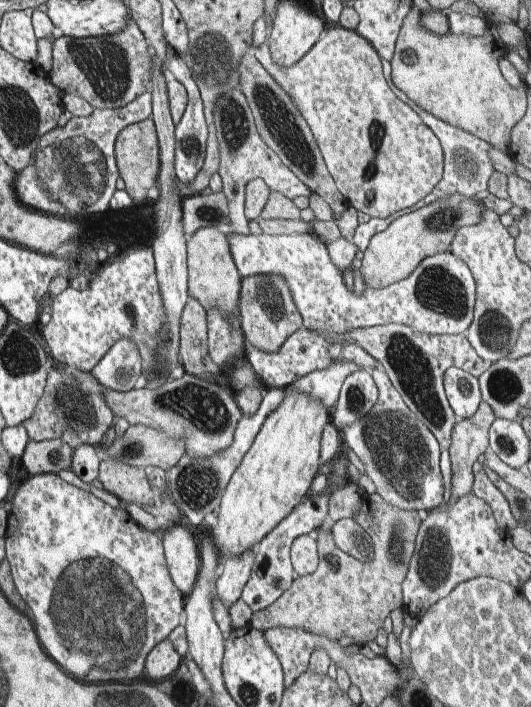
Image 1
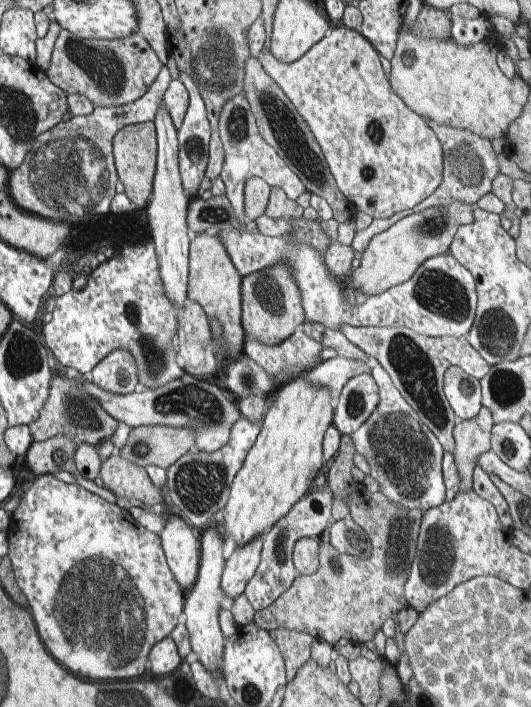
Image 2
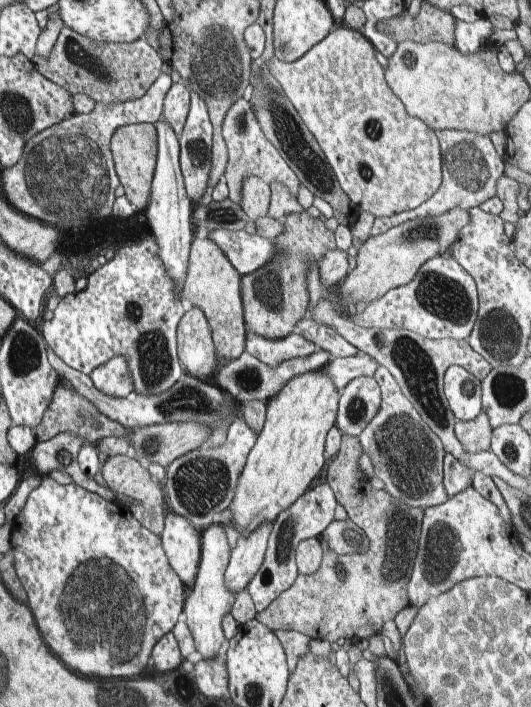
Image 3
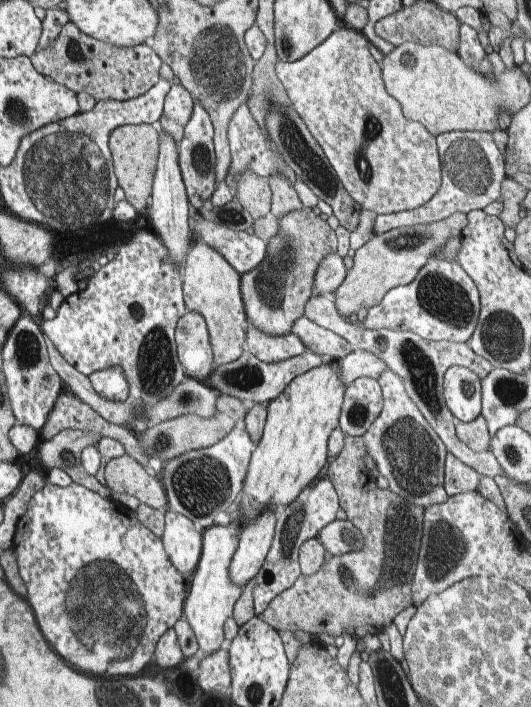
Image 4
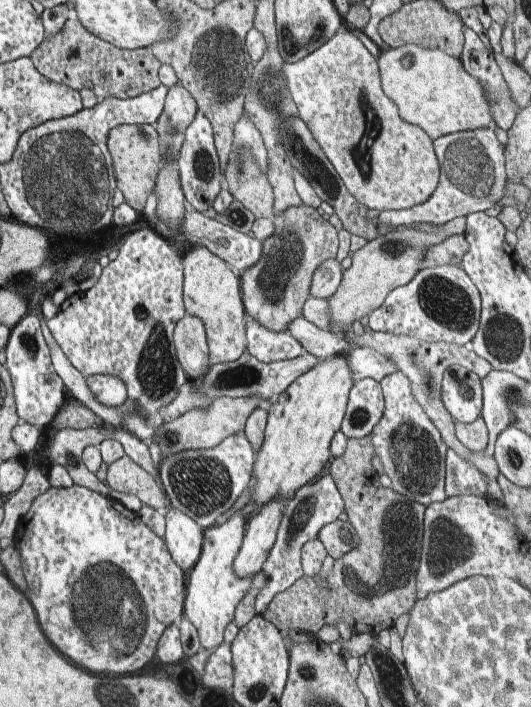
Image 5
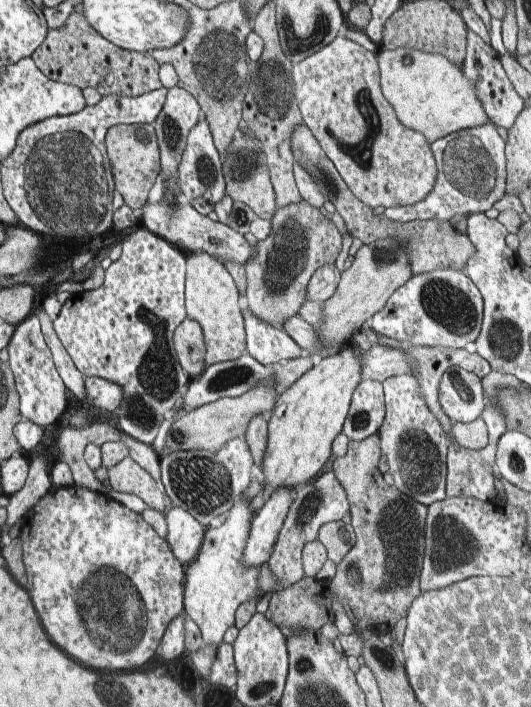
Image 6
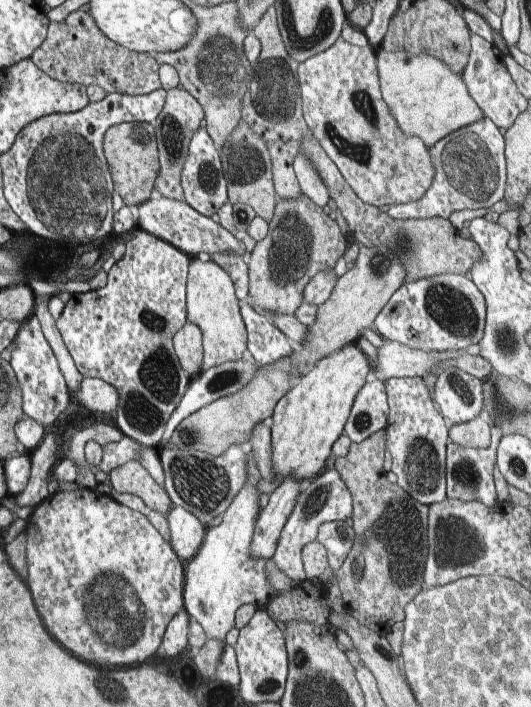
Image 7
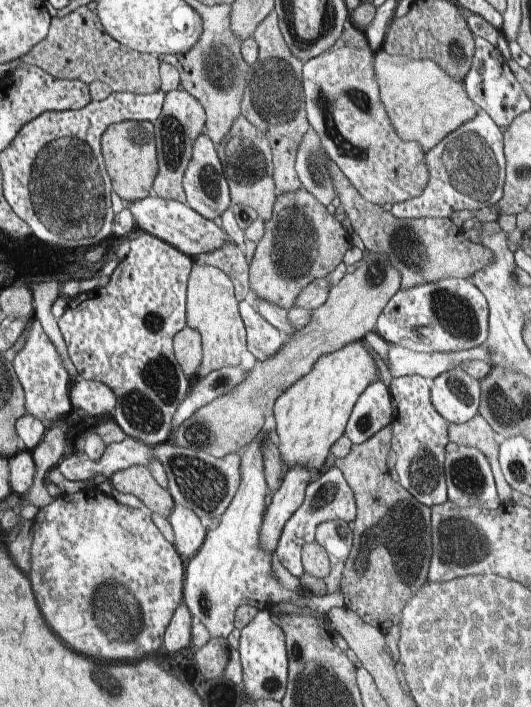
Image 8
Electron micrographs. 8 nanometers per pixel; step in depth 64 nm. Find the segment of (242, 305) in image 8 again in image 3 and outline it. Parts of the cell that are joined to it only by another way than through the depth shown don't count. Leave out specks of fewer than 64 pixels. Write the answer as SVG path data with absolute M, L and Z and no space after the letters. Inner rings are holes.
M247 330L245 341L245 350L271 367L320 350L313 342L294 332L281 339L269 339Z

